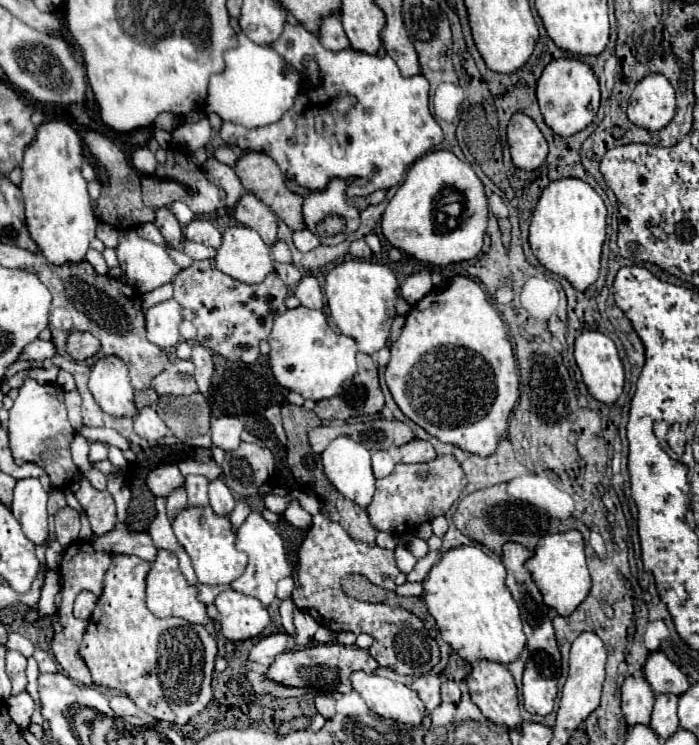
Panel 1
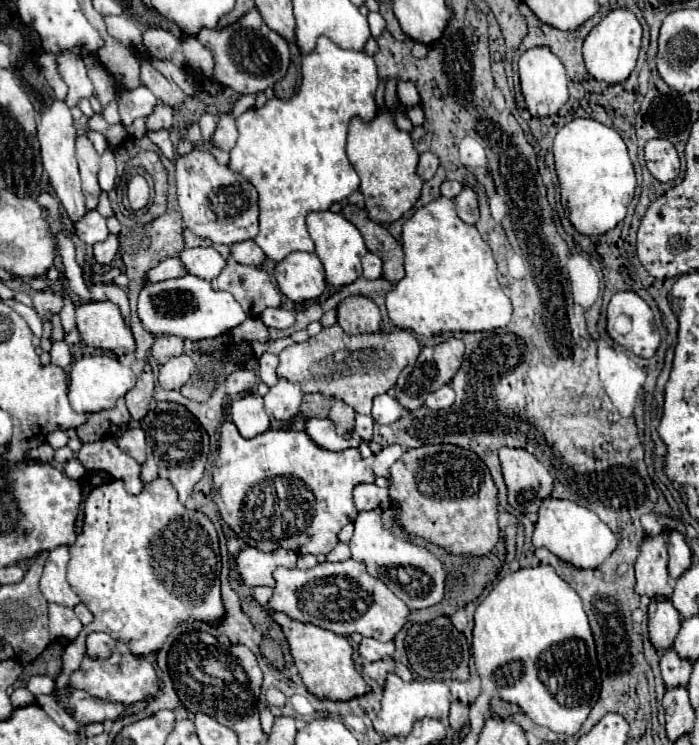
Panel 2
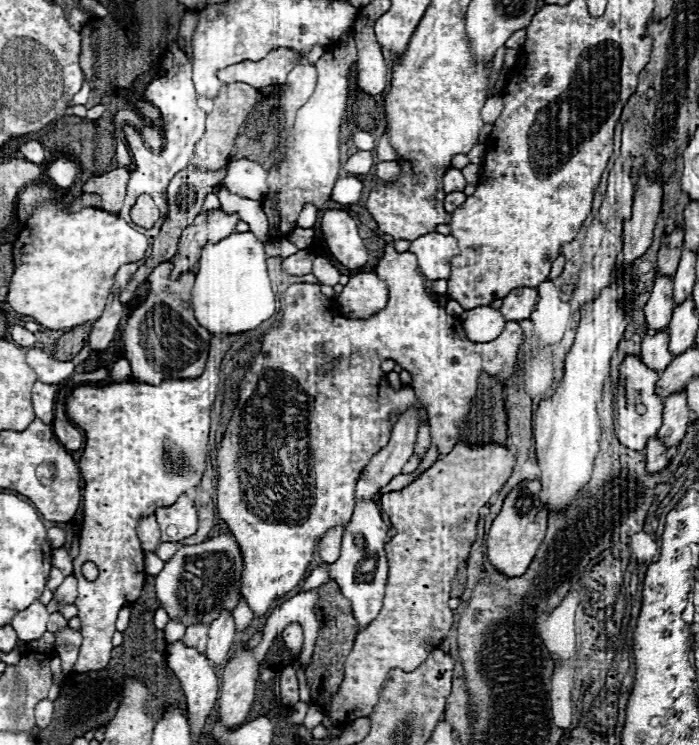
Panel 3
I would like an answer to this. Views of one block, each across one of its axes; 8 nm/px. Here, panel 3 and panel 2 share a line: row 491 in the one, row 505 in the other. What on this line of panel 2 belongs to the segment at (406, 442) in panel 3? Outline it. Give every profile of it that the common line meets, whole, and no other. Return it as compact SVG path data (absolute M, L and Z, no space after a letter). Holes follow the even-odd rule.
M364 484L356 486L354 490L354 504L358 512L370 512L380 508L382 502L388 502L388 490L378 488L376 484Z

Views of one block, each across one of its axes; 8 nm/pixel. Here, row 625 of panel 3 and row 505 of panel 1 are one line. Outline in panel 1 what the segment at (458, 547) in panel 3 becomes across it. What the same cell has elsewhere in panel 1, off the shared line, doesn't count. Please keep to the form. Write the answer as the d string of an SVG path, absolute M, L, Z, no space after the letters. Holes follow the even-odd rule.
M438 456L432 462L422 464L396 464L394 472L382 480L376 480L376 494L370 502L368 516L376 530L398 534L412 534L420 524L434 520L436 516L444 516L450 506L456 502L468 478L456 460L456 456Z

